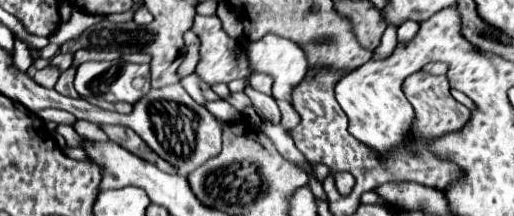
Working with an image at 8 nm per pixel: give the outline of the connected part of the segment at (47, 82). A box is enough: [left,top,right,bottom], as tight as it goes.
[27,64,59,88]

